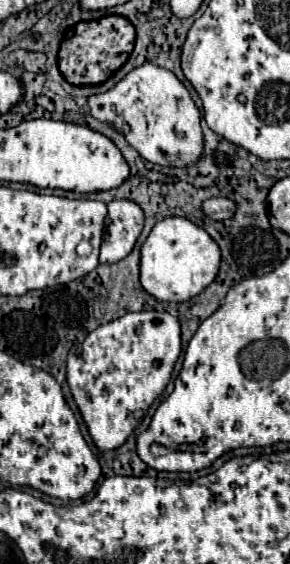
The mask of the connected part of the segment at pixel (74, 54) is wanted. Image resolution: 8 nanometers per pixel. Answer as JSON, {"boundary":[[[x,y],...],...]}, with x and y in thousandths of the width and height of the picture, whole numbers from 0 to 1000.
{"boundary":[[[359,28],[310,39],[269,39],[248,64],[221,67],[200,92],[200,117],[214,135],[262,152],[345,149],[379,138],[448,99],[462,85],[462,46],[428,28]]]}

